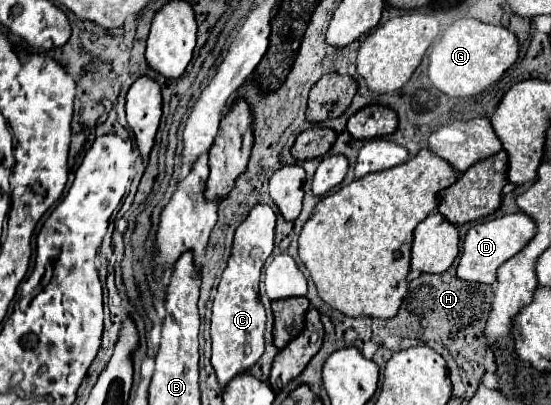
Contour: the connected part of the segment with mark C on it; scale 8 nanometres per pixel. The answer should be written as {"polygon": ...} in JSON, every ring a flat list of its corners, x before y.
{"polygon":[[256,205,234,233,232,255,218,283,218,293,212,303,212,367,218,383,228,385,236,375,250,371,250,367,264,355,264,327,266,309,260,301,260,271,274,249,276,215,268,205]]}

